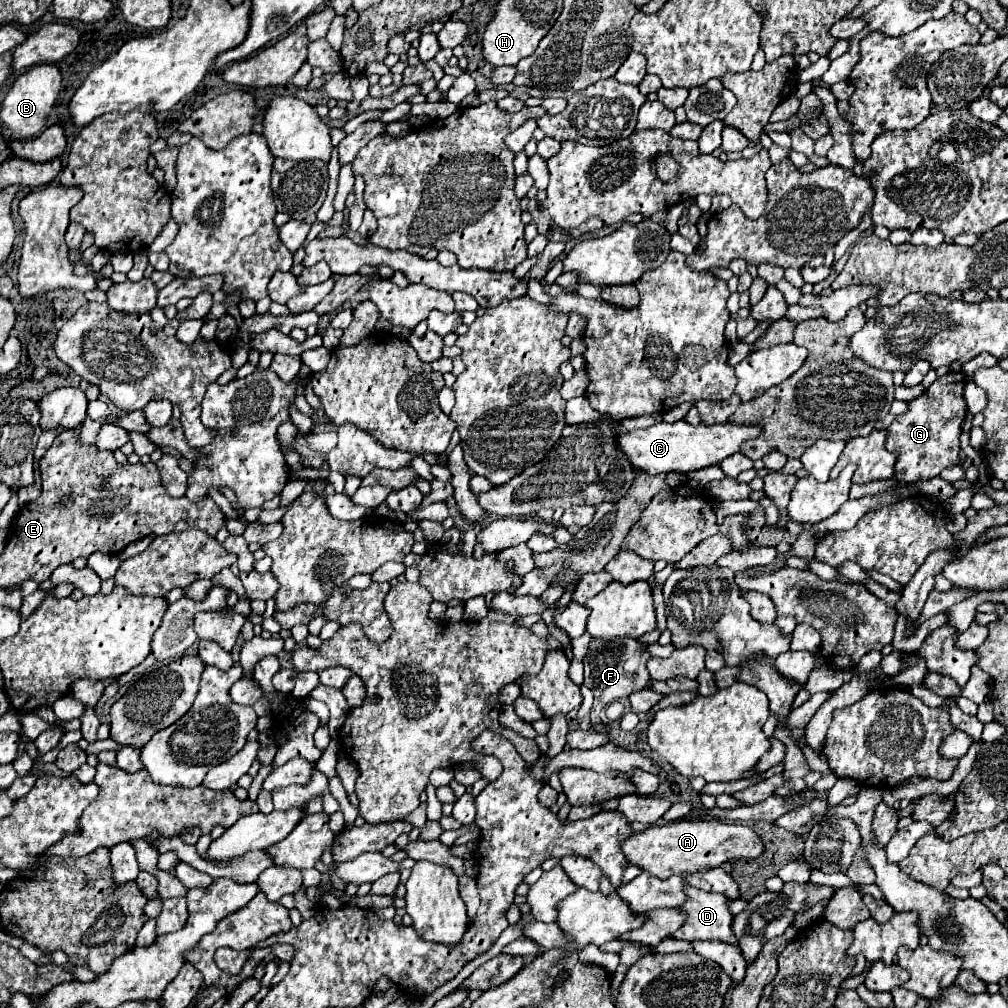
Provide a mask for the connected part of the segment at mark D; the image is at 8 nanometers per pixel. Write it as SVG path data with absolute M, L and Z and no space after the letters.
M684 887L686 901L680 905L680 911L686 915L684 925L672 933L674 939L686 941L724 941L736 945L732 937L732 915L728 911L728 899L716 893L708 893L696 887Z

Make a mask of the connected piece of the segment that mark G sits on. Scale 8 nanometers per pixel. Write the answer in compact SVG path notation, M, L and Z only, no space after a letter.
M948 373L938 377L928 391L924 391L918 399L910 401L910 411L904 415L896 415L892 425L888 427L886 449L898 453L896 461L896 481L914 483L920 479L932 479L940 475L942 469L954 467L960 463L960 429L966 417L964 403L964 385L966 377L962 373Z

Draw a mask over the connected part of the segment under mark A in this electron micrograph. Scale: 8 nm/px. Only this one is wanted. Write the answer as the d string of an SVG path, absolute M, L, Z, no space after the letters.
M716 819L712 821L676 821L662 827L648 827L636 833L628 845L624 845L628 861L642 871L658 879L668 879L670 875L696 873L720 867L722 863L736 859L756 859L764 853L762 839L744 825L726 825Z

